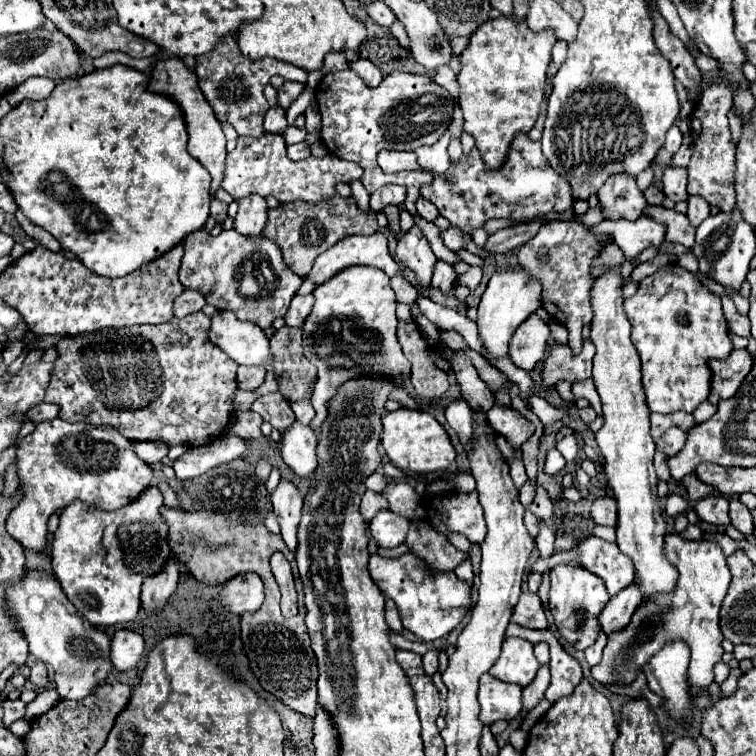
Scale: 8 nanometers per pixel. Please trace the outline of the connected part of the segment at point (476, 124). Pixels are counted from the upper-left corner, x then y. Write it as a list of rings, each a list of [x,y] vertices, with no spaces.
[[[498,16],[494,20],[484,22],[476,32],[470,36],[468,48],[462,52],[462,70],[458,74],[460,82],[460,108],[464,112],[464,132],[474,136],[476,148],[480,150],[480,156],[488,170],[496,170],[504,164],[504,158],[508,156],[512,138],[516,134],[526,134],[532,130],[536,118],[538,118],[538,108],[544,98],[544,88],[546,88],[546,70],[550,64],[550,52],[552,46],[556,44],[556,36],[552,30],[544,32],[530,32],[526,22],[516,24],[512,18]]]

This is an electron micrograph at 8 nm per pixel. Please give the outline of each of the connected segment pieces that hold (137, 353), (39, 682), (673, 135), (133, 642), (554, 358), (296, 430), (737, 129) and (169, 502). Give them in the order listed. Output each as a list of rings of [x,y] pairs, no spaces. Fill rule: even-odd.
[[[194,312],[156,326],[108,328],[84,336],[60,338],[56,344],[58,358],[54,360],[52,382],[48,384],[44,402],[60,406],[60,418],[66,422],[114,426],[122,436],[136,442],[162,440],[168,446],[182,442],[202,446],[224,432],[234,412],[238,368],[232,358],[208,342],[208,326],[210,318],[204,312]]]
[[[34,662],[34,664],[32,664],[32,672],[30,672],[30,676],[28,676],[28,682],[32,684],[32,688],[34,688],[36,692],[42,692],[42,690],[48,688],[50,678],[48,678],[48,670],[46,670],[46,666],[44,666],[42,662]]]
[[[674,124],[674,126],[668,130],[668,134],[666,134],[666,144],[664,144],[664,148],[666,148],[668,152],[676,154],[678,148],[680,148],[680,144],[682,144],[682,132],[680,132],[680,128]]]
[[[116,630],[112,638],[112,662],[116,670],[134,668],[146,650],[142,634],[134,630]]]
[[[558,344],[544,362],[544,386],[554,386],[560,378],[574,382],[574,356],[568,346]]]
[[[294,422],[282,438],[282,458],[300,478],[310,478],[316,472],[318,436],[310,426]]]
[[[732,107],[728,112],[730,132],[732,134],[732,141],[736,144],[739,142],[740,136],[742,134],[742,123],[740,118],[734,113],[734,108]]]
[[[160,482],[158,484],[158,488],[162,490],[162,496],[164,496],[164,504],[168,506],[168,508],[180,508],[180,502],[178,502],[178,496],[174,494],[174,490],[166,484],[166,482]]]

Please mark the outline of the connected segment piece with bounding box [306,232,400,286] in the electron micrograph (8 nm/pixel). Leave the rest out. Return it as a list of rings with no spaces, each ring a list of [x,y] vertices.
[[[376,232],[372,236],[348,236],[328,248],[324,254],[320,254],[306,276],[316,286],[324,284],[332,276],[336,276],[346,266],[376,266],[388,276],[394,276],[400,272],[400,264],[394,262],[394,258],[388,252],[388,238],[382,232]]]

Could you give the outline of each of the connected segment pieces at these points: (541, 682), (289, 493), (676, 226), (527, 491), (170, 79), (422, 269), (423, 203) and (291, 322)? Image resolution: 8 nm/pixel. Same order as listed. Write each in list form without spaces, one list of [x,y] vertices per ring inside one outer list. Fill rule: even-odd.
[[[544,664],[544,666],[540,666],[536,678],[534,678],[534,680],[524,688],[524,692],[522,692],[524,710],[532,710],[532,708],[544,698],[544,692],[546,692],[548,684],[550,684],[550,670],[548,670],[548,666]]]
[[[282,480],[276,492],[272,494],[272,506],[282,528],[282,538],[288,550],[292,552],[298,546],[298,524],[302,518],[302,504],[304,504],[304,498],[296,490],[296,486],[288,480]]]
[[[646,206],[644,212],[648,216],[652,216],[656,222],[666,222],[668,230],[666,230],[666,240],[670,242],[678,242],[684,244],[686,248],[694,246],[694,230],[688,222],[688,218],[676,210],[668,210],[668,208],[658,208],[658,206]]]
[[[528,479],[519,489],[519,500],[528,508],[533,502],[534,496],[536,496],[536,483]]]
[[[170,56],[164,62],[156,62],[154,70],[152,70],[152,80],[150,80],[150,88],[170,96],[172,100],[176,100],[184,112],[184,120],[186,120],[186,128],[188,128],[188,152],[210,172],[212,176],[212,186],[210,186],[210,196],[214,198],[216,190],[222,186],[224,180],[224,170],[226,170],[226,138],[224,132],[220,128],[220,122],[212,110],[212,106],[208,106],[202,90],[198,88],[198,78],[196,74],[192,74],[184,62],[176,56]]]
[[[412,226],[408,232],[402,234],[396,246],[396,256],[402,266],[410,268],[416,274],[420,284],[420,296],[426,296],[432,278],[432,266],[438,258],[434,256],[426,236],[418,226]]]
[[[422,196],[416,200],[416,210],[418,210],[418,214],[420,214],[424,220],[428,220],[428,222],[434,222],[434,220],[440,216],[440,212],[436,210],[436,206],[432,206],[432,202],[424,200]]]
[[[308,294],[308,296],[294,296],[290,308],[288,308],[288,314],[284,316],[286,324],[288,326],[294,326],[294,328],[302,328],[304,326],[304,318],[312,312],[312,306],[314,306],[314,296]]]

